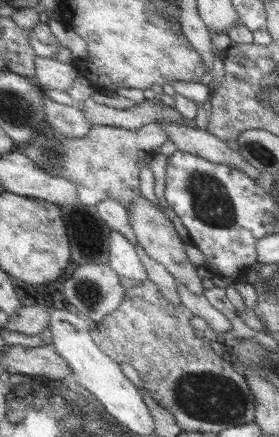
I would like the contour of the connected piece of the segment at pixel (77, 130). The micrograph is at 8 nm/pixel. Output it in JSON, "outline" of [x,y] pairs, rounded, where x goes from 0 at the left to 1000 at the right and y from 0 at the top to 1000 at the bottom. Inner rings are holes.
{"outline":[[[158,217],[147,233],[154,277],[183,291],[201,309],[233,316],[290,316],[315,304],[319,277],[265,240],[211,238]]]}

